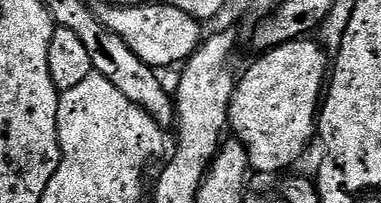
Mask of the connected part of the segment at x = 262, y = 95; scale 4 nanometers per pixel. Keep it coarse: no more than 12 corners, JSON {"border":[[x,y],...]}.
{"border":[[301,39],[239,74],[231,136],[255,172],[314,141],[330,73]]}

